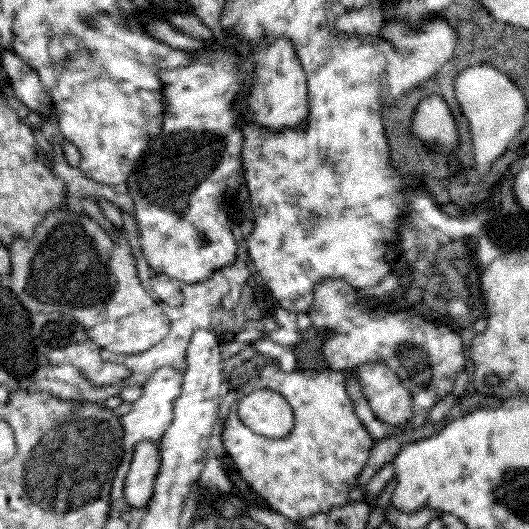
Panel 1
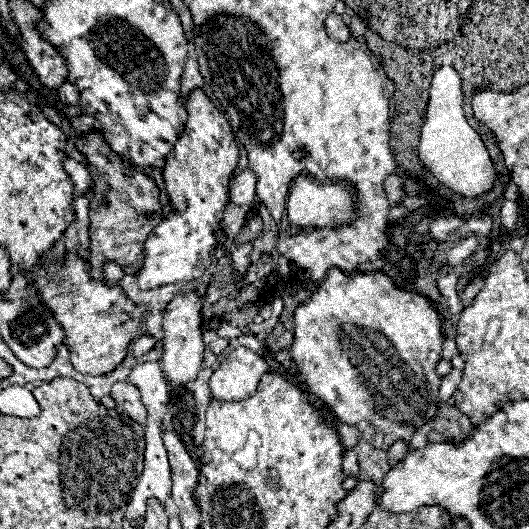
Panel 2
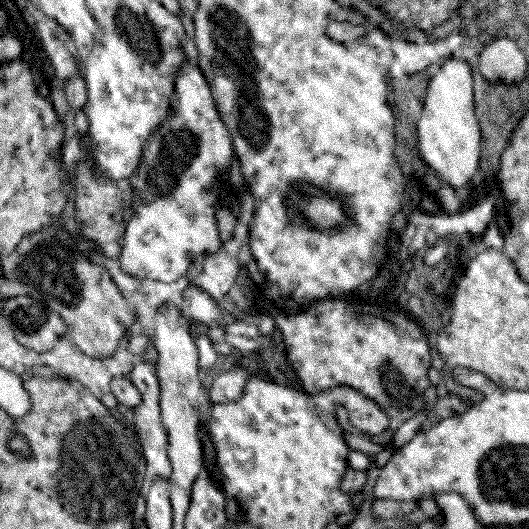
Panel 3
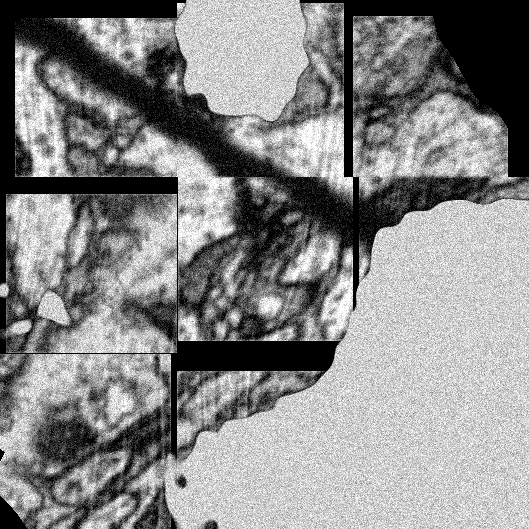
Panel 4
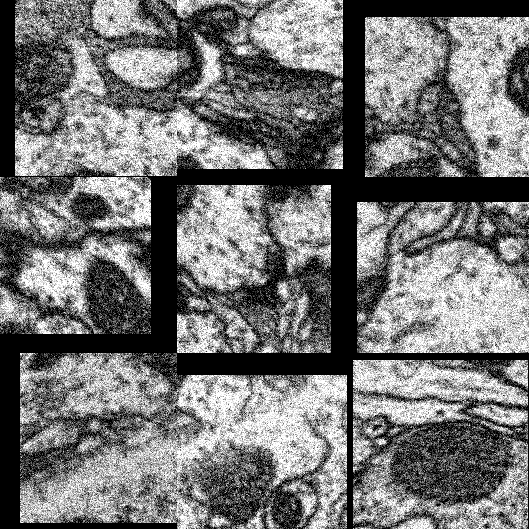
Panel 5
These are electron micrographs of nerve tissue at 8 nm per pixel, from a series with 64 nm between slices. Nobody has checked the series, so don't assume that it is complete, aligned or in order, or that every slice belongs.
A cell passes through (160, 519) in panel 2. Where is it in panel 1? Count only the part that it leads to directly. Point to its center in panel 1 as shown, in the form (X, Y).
(142, 477)

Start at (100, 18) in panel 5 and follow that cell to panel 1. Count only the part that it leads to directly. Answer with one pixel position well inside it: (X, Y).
(494, 105)

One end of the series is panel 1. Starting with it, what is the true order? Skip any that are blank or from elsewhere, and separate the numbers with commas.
1, 5, 3, 4, 2

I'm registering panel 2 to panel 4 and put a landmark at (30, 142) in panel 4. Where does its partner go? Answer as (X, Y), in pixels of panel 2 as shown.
(507, 447)

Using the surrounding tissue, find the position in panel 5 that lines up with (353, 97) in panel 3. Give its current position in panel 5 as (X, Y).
(107, 132)

